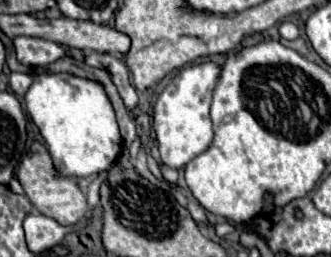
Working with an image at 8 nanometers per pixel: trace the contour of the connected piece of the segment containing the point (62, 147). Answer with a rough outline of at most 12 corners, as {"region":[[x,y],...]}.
{"region":[[40,73],[26,109],[60,175],[116,163],[122,137],[98,81]]}

